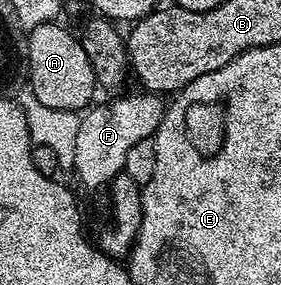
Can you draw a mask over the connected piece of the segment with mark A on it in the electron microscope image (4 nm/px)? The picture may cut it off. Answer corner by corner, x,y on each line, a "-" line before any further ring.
60,21
41,23
28,31
29,38
29,82
28,89
47,108
81,112
94,101
93,90
98,89
95,73
87,58
80,37
72,34

